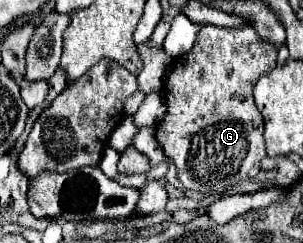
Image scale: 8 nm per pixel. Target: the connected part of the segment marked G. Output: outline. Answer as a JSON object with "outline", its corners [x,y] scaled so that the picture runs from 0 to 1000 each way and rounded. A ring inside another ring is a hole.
{"outline":[[[667,111],[640,193],[568,251],[561,300],[541,333],[541,399],[554,465],[515,523],[515,580],[581,679],[594,753],[647,794],[739,786],[792,745],[825,745],[858,704],[858,663],[878,646],[871,597],[871,490],[851,457],[832,374],[865,309],[884,309],[911,276],[911,193],[851,160],[832,111]]]}

